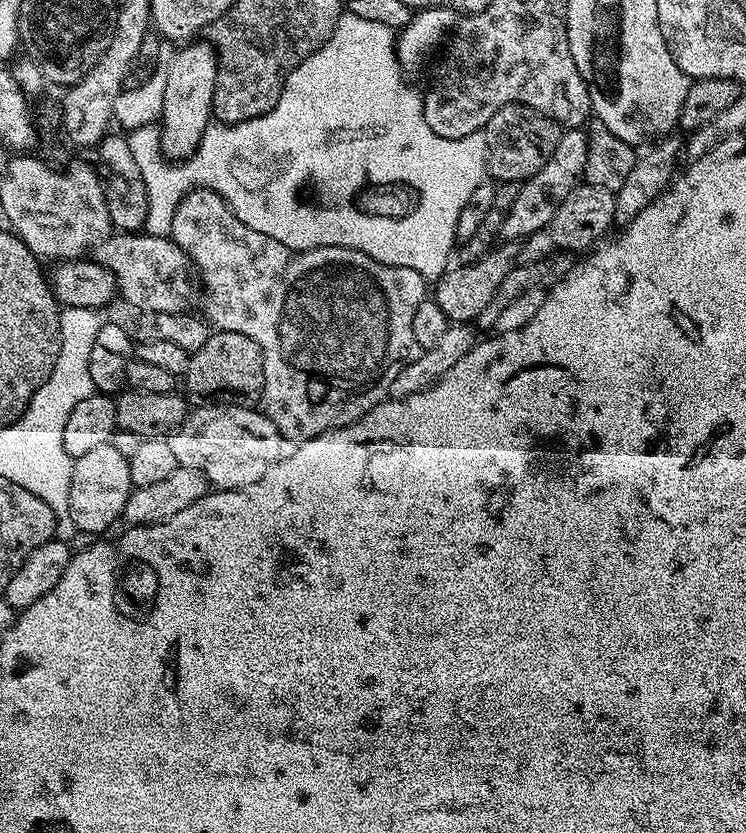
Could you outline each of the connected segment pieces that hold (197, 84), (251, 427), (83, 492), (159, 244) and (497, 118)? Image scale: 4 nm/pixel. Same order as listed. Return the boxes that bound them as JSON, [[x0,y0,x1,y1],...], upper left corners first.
[[158,42,218,162],[167,404,282,490],[70,442,132,533],[90,231,198,314],[482,104,562,182]]

